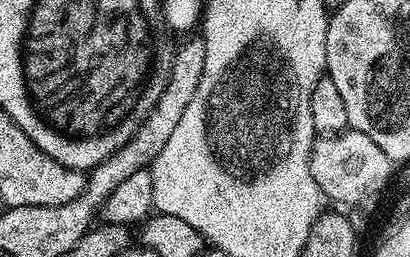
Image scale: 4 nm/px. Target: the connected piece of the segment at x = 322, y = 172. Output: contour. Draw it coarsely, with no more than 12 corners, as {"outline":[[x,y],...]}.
{"outline":[[347,128],[318,136],[310,171],[351,208],[392,178],[380,144]]}

